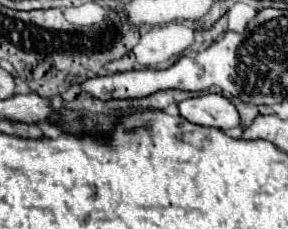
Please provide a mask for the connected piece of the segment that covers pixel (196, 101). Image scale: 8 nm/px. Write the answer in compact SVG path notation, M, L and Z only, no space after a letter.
M203 94L187 98L177 104L179 114L193 124L213 126L213 128L233 128L239 126L239 114L235 106L221 94Z

